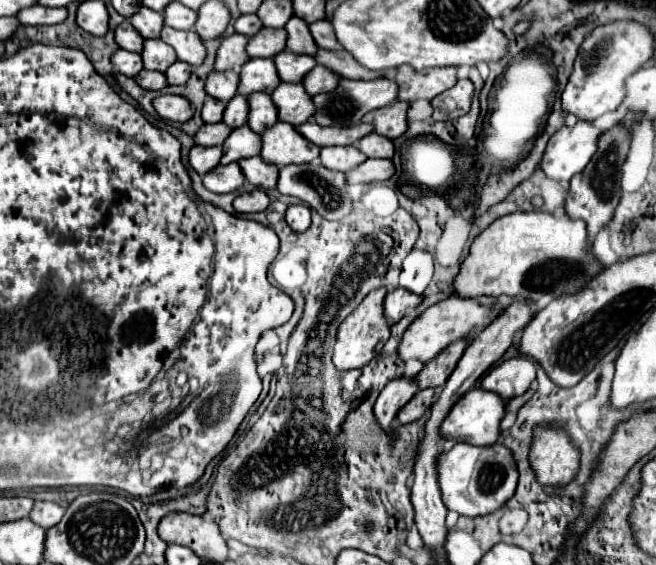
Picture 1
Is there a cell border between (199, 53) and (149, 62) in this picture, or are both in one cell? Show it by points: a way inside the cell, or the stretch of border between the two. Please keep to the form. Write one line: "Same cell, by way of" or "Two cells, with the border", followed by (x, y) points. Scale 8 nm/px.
Two cells, with the border (160, 39), (163, 42), (165, 42), (166, 45), (171, 46), (171, 48), (175, 50), (177, 60)

